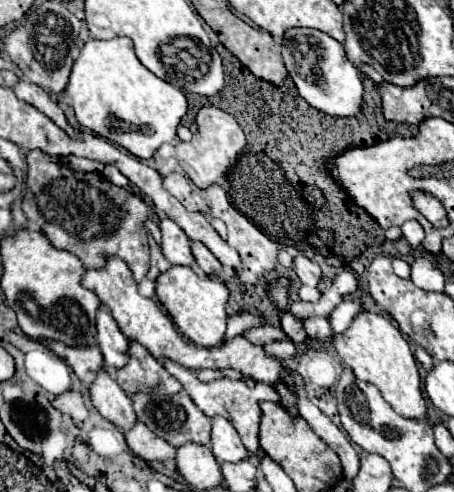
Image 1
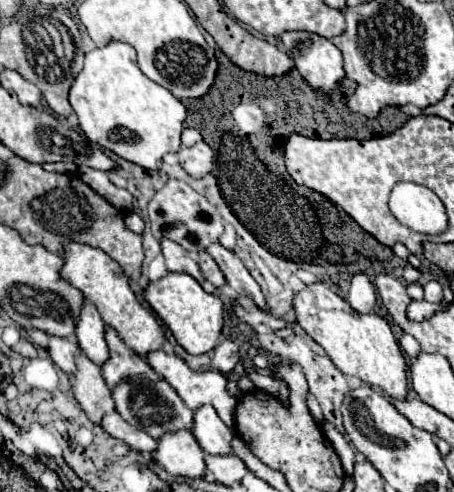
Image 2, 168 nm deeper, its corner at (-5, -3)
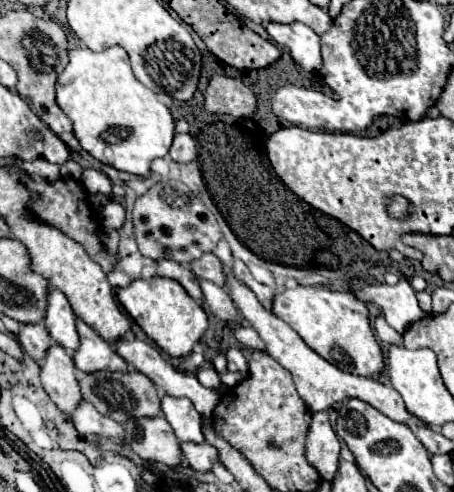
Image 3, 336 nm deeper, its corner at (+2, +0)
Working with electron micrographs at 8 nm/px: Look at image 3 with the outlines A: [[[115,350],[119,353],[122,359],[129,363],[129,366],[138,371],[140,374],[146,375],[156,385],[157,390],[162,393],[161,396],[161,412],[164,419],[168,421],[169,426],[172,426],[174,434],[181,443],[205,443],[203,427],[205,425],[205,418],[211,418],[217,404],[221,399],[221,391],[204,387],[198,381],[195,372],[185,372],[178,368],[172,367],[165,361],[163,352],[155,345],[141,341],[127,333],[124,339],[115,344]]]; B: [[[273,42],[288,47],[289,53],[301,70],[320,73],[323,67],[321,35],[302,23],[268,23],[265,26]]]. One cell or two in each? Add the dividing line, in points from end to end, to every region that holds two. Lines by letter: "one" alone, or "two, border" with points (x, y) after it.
A: two, border (162, 394), (186, 397), (204, 418)
B: one

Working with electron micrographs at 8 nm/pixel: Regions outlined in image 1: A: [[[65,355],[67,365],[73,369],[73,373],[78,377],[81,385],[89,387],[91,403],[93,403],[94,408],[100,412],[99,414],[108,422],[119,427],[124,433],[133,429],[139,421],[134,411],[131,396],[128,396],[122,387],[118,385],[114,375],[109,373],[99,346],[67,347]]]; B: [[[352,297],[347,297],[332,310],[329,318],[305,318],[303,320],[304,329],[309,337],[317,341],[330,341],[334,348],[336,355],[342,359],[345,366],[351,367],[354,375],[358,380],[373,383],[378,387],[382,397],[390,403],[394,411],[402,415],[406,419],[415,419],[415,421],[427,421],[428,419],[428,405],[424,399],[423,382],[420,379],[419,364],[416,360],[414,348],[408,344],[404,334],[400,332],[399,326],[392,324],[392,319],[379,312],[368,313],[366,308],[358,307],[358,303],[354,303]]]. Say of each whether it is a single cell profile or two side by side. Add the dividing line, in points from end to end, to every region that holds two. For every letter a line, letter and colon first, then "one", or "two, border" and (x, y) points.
A: two, border (107, 371), (102, 369), (88, 386)
B: two, border (362, 308), (340, 333), (334, 333), (330, 329), (329, 318)

